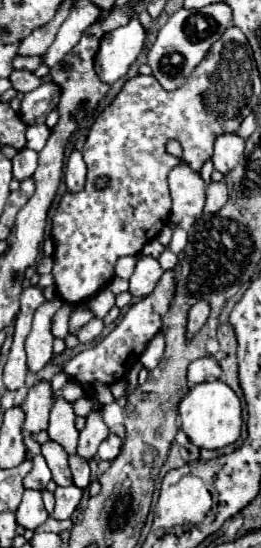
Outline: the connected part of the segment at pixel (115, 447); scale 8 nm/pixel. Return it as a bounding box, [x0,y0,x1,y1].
[99,435,121,461]

